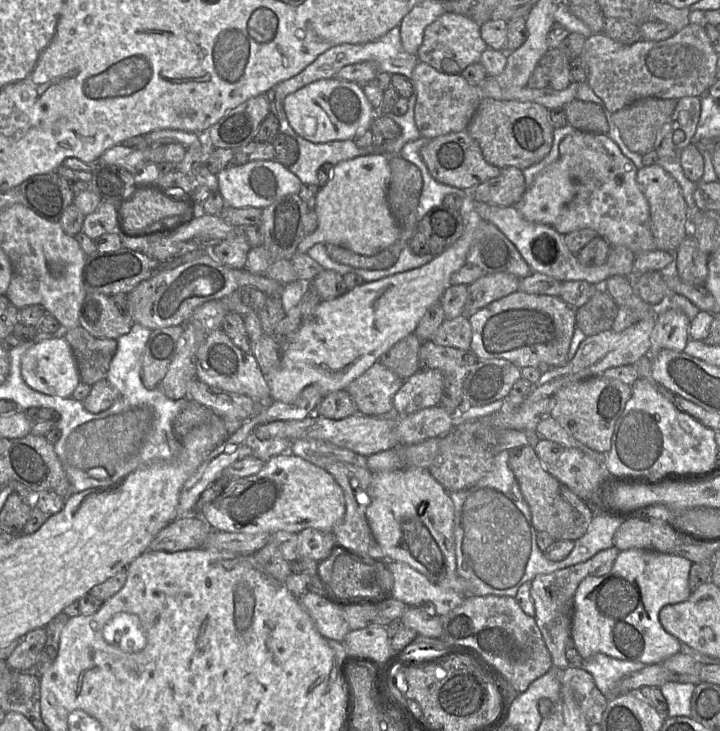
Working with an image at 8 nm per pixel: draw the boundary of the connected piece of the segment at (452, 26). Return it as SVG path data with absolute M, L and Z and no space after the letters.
M446 12L425 28L423 41L416 55L419 61L441 73L459 75L467 66L478 62L487 48L480 35L480 24L468 16Z

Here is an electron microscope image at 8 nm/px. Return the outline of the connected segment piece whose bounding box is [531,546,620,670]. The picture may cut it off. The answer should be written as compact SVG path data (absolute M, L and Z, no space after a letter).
M612 546L599 551L585 562L549 574L537 575L531 581L531 598L535 607L534 619L556 669L564 670L569 667L569 661L565 656L565 646L571 636L574 597L580 582L589 576L601 577L606 575L611 570L619 552L616 547Z

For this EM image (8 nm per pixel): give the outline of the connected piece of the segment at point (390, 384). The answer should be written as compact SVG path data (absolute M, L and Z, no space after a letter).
M377 361L345 390L353 399L358 414L388 416L394 415L393 398L404 381Z

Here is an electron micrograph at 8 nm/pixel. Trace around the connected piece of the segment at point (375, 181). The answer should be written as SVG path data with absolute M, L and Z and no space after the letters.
M373 153L341 161L333 166L329 181L320 187L316 198L314 210L318 227L299 243L299 253L306 253L313 245L322 243L370 256L396 242L400 236L400 226L387 201L391 176L388 158L382 153Z

